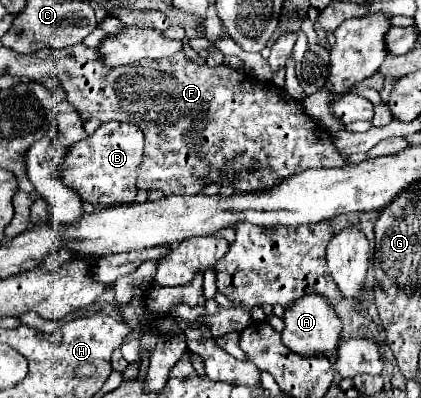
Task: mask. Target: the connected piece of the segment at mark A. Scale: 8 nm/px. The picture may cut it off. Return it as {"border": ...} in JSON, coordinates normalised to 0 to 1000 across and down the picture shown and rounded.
{"border":[[[729,736],[729,741],[710,746],[705,756],[696,756],[677,776],[672,807],[677,807],[677,827],[667,837],[672,862],[691,882],[724,892],[724,897],[734,897],[734,892],[777,892],[781,897],[810,852],[810,807],[796,791],[781,756],[758,736]]]}

